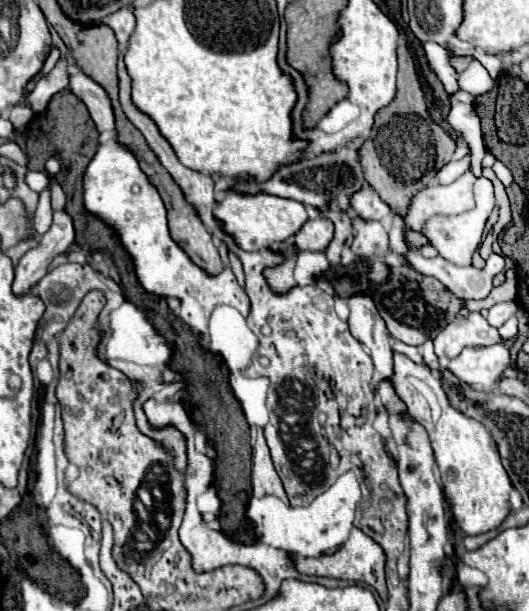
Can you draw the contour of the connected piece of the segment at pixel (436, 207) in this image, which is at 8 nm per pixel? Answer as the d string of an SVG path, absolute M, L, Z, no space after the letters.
M467 172L453 184L427 186L421 192L417 192L409 206L409 214L405 218L407 226L415 232L423 232L425 222L431 216L437 216L437 214L455 216L455 214L473 210L475 208L473 182L475 182L473 172Z

